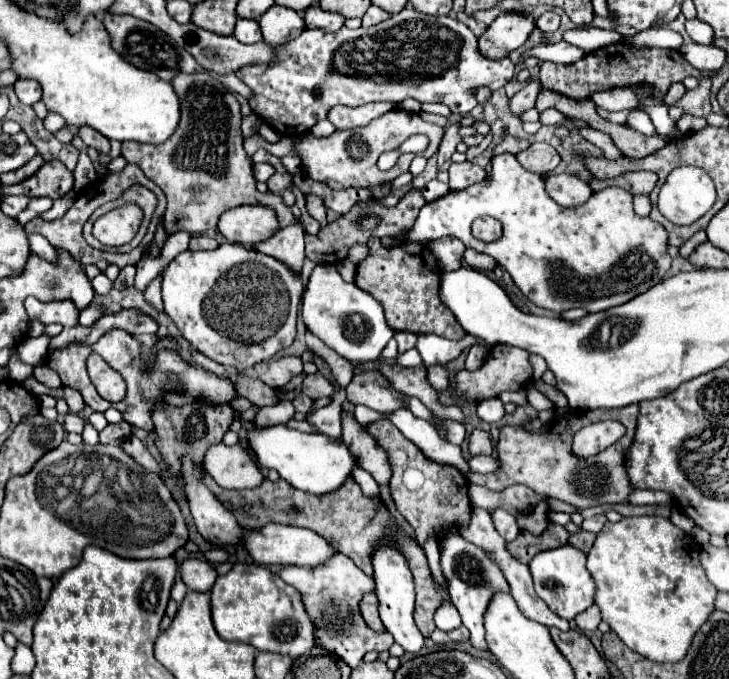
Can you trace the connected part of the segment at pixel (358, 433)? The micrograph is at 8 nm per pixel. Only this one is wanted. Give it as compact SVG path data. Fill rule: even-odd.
M343 410L341 422L341 439L356 456L358 466L366 472L370 472L378 484L388 484L390 482L390 464L388 464L388 456L384 449L376 444L365 428Z

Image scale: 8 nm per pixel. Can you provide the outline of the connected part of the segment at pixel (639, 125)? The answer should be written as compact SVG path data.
M640 108L630 110L630 114L628 114L628 126L634 128L634 130L638 130L638 132L642 132L642 134L648 134L648 136L654 136L656 134L656 128L654 128L652 120Z

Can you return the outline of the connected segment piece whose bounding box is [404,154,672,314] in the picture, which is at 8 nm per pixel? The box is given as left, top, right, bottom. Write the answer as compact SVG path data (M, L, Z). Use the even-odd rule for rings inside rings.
M500 154L492 158L492 174L468 186L460 192L448 192L446 196L428 202L414 224L414 228L406 234L404 242L428 244L442 236L460 238L466 248L472 248L480 254L492 256L514 280L520 292L540 308L548 308L556 314L570 308L586 308L588 312L602 312L612 306L620 306L638 294L656 286L664 274L670 270L672 258L668 256L668 234L666 228L650 218L638 218L632 210L632 196L622 188L606 188L602 192L594 192L592 198L574 210L558 206L544 190L544 180L538 174L524 170L516 156ZM480 216L492 216L502 222L504 236L496 242L480 242L470 234L470 222Z

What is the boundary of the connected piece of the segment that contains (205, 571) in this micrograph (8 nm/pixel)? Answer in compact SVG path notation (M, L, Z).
M186 558L180 564L182 582L194 592L208 592L216 580L216 570L210 562L200 558Z

